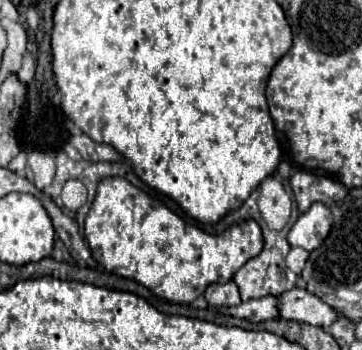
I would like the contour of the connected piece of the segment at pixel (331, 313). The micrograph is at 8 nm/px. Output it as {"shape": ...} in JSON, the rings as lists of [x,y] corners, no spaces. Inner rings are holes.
{"shape":[[[293,288],[279,296],[279,312],[285,320],[305,322],[311,326],[329,328],[341,314],[335,308],[329,308],[319,296],[307,292],[305,288]]]}

